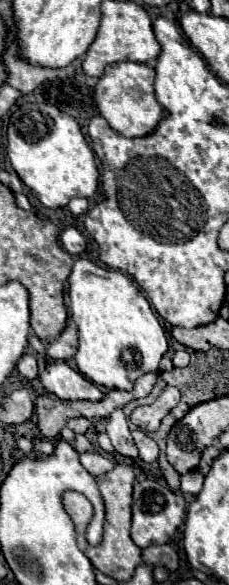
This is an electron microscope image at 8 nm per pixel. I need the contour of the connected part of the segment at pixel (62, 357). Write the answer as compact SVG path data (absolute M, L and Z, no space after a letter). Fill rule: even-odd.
M69 319L67 329L59 335L57 341L53 341L53 343L47 347L47 355L49 355L53 361L67 361L67 359L71 359L75 353L77 353L77 329L75 329L73 321Z

